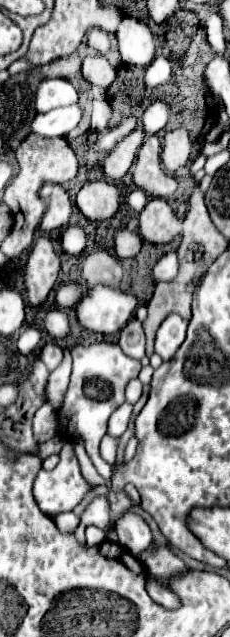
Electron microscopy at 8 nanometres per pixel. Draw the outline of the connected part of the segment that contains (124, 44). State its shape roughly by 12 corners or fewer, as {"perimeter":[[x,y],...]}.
{"perimeter":[[125,17],[117,31],[123,63],[149,65],[155,41],[149,27]]}

